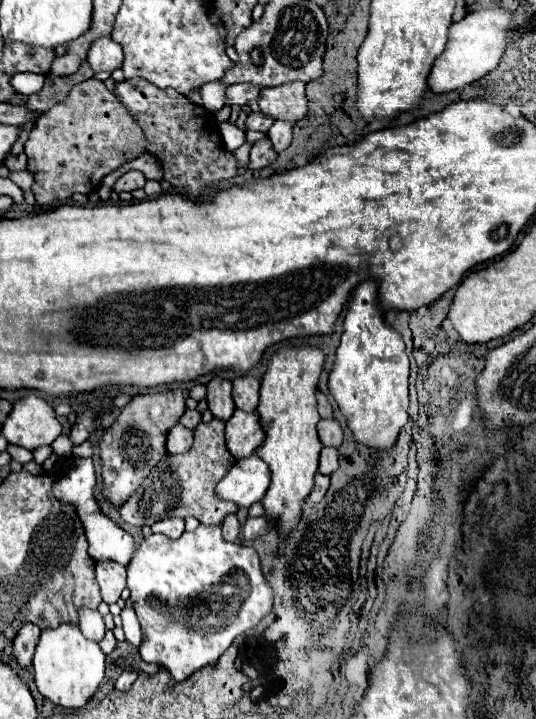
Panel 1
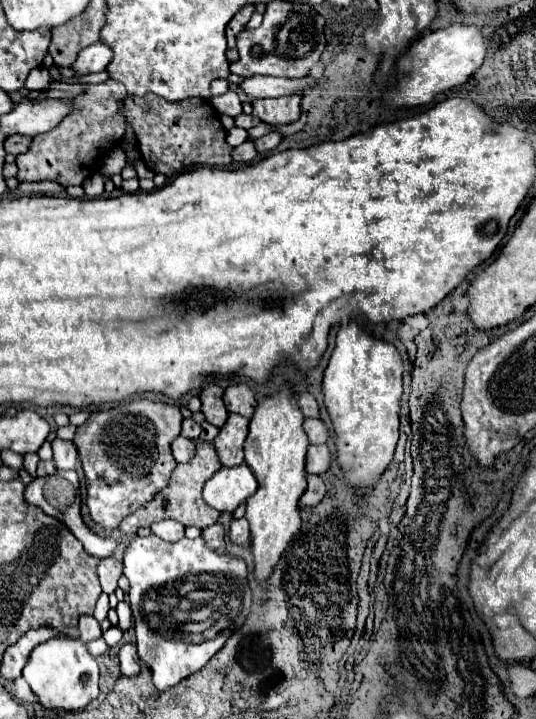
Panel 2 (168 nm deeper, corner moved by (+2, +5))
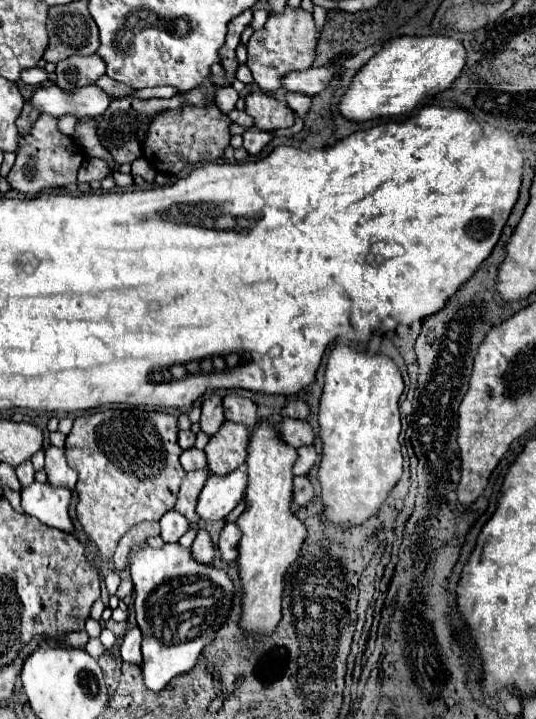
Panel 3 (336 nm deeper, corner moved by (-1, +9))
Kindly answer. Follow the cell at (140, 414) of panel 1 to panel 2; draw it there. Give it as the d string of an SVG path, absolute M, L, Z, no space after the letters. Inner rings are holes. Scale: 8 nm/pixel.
M136 397L112 409L92 413L92 417L78 427L74 445L78 447L86 471L86 503L90 517L96 523L108 529L118 527L120 519L136 511L136 507L142 507L152 495L156 495L156 491L166 487L168 473L176 467L170 443L180 435L180 423L182 413L178 407L164 401Z

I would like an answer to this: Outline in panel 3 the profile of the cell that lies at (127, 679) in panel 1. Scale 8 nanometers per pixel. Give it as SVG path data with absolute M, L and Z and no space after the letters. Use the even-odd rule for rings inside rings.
M133 627L125 633L121 643L121 657L127 663L139 665L141 663L141 631L139 627Z

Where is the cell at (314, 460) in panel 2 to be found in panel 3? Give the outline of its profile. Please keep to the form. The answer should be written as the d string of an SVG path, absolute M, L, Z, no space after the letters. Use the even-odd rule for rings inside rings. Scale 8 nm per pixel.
M313 445L299 447L297 449L297 461L293 465L293 475L307 475L315 461L317 461L317 453L315 453Z

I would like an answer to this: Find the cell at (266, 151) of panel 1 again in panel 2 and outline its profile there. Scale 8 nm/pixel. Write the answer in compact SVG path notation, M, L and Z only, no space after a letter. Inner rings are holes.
M244 141L240 147L234 149L234 161L238 163L252 163L256 157L258 157L258 151L252 141Z

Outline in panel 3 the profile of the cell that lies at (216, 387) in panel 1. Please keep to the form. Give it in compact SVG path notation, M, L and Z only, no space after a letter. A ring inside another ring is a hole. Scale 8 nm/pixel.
M211 395L209 399L203 401L203 407L201 407L201 421L199 421L199 427L203 433L207 433L209 437L215 435L219 431L219 427L223 425L225 417L223 417L223 405L221 405L221 397L217 395Z

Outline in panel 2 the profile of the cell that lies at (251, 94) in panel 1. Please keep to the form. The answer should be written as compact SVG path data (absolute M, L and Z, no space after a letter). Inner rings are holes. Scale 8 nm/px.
M248 77L240 83L240 89L252 99L264 97L284 97L290 93L302 93L312 87L312 77L308 79L274 79L274 77Z

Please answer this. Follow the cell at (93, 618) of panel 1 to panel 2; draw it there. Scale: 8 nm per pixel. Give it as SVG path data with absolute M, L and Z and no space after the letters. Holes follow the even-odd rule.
M82 615L80 617L80 639L84 641L84 643L88 643L88 641L92 641L92 639L98 639L98 637L102 637L102 629L100 629L100 623L92 617L92 615Z

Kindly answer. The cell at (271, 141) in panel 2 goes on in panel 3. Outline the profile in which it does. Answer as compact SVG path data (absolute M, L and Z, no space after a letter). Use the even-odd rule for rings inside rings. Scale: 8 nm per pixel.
M247 129L243 135L243 147L247 149L249 155L259 155L261 149L271 141L271 133L265 131L255 131L255 129Z

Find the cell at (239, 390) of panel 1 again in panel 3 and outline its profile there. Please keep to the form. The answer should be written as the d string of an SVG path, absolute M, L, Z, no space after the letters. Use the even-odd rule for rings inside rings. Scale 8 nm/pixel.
M229 393L223 397L223 407L225 407L225 419L227 421L243 423L247 427L257 423L257 405L251 399ZM227 411L229 411L229 417L227 417Z

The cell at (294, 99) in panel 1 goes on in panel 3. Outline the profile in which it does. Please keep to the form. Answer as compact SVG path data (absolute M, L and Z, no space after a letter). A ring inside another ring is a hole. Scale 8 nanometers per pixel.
M251 93L245 99L245 113L255 119L255 127L259 131L275 131L283 127L291 127L295 123L293 111L283 105L281 101L265 95L265 93Z

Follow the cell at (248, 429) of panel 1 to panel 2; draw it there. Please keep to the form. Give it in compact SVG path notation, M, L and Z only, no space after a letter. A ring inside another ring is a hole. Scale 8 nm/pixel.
M230 413L228 421L222 425L218 437L214 439L214 447L220 455L222 465L234 467L244 463L244 441L248 437L248 419Z

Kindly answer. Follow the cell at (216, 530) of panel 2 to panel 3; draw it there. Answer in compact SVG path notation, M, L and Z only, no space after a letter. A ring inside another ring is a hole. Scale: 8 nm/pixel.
M205 529L197 531L197 537L195 537L193 545L191 545L191 555L193 555L195 561L199 561L203 565L209 565L213 561L215 551L213 551L213 545L211 545L211 537L209 537L209 533Z

